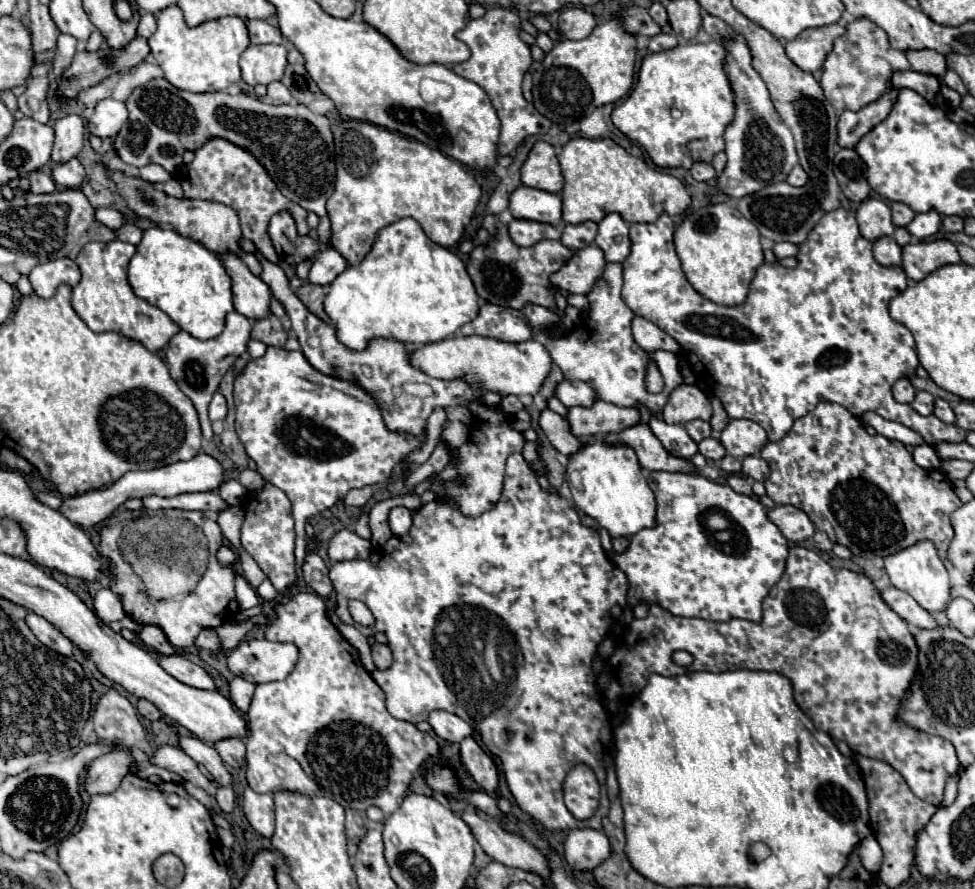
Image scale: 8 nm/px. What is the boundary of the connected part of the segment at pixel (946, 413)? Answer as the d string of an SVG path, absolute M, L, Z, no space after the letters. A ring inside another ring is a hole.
M936 399L934 401L934 415L944 421L944 423L954 423L954 411L950 409L950 405L944 401L944 399Z

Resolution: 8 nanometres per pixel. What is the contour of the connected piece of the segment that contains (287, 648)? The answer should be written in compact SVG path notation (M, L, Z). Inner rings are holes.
M264 639L242 641L228 655L228 669L250 683L282 681L294 669L298 649L294 645Z

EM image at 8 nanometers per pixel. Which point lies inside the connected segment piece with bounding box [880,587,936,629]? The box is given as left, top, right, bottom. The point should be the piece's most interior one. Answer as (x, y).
(898, 601)

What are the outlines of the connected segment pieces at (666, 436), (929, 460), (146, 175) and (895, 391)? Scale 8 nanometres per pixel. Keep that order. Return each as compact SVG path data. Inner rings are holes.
M650 417L648 421L650 431L660 439L662 447L672 455L680 459L692 459L698 453L698 445L684 433L682 425L668 425L658 417Z
M918 445L912 453L914 461L922 467L922 469L940 469L940 459L936 455L934 449L928 449L928 445Z
M152 163L152 165L146 165L146 167L140 169L140 177L142 177L144 181L148 181L148 183L166 183L166 181L170 181L174 175L172 175L170 171L166 171L164 167Z
M898 379L892 385L892 397L898 403L912 403L914 401L914 395L916 395L916 389L912 387L912 383L908 379Z

